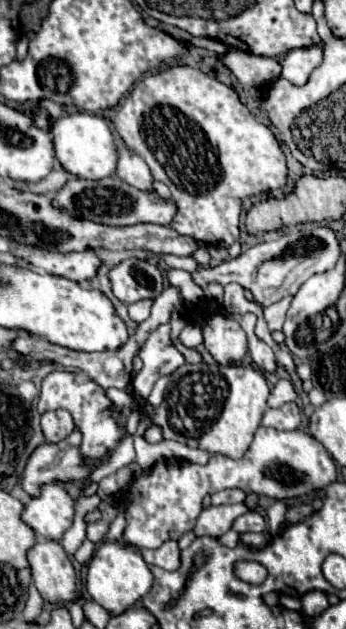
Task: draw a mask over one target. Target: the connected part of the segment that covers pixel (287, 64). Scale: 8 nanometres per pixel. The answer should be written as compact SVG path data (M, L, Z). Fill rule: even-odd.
M320 45L292 49L280 61L282 77L294 85L304 85L308 81L308 75L312 73L312 69L316 69L320 65L320 59L322 59L322 47Z

